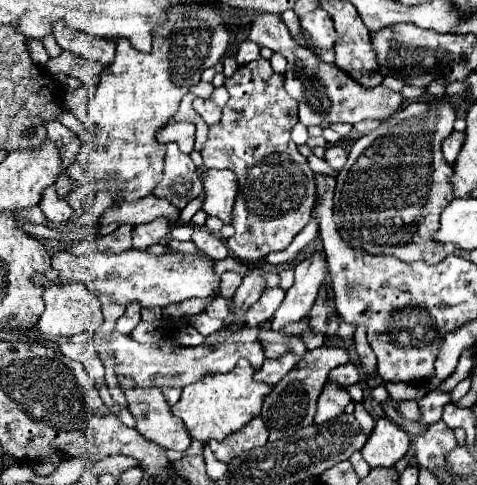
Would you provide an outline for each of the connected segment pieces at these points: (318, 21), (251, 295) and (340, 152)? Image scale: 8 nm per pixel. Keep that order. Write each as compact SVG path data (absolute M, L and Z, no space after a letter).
M316 9L300 19L302 31L308 35L306 47L312 51L328 51L334 47L338 35L330 15L324 9Z
M252 269L242 285L238 287L232 303L230 303L230 311L238 313L238 311L248 311L260 297L260 293L264 291L264 279L262 279L262 269Z
M328 145L324 153L324 161L334 169L340 171L346 165L346 151L340 145Z

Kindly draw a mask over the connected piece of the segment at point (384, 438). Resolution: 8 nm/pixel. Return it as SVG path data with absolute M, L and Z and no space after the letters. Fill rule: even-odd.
M382 417L362 449L362 457L370 467L392 467L410 449L410 435Z

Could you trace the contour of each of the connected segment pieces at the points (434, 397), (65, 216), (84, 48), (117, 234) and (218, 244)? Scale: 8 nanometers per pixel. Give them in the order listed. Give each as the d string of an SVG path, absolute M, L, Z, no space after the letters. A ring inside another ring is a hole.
M432 391L420 399L420 411L422 411L422 425L432 425L442 419L442 409L448 405L450 391Z
M48 187L48 191L44 191L42 201L40 201L40 209L46 215L46 219L52 223L66 223L74 215L74 209L68 205L68 201L56 199L54 187Z
M56 23L54 37L64 51L70 51L86 61L96 61L104 67L108 67L114 61L114 41L96 39L92 35L84 35L82 31L70 31L68 27L64 27L64 23Z
M122 225L114 233L104 235L96 241L96 249L100 253L120 253L120 251L126 251L124 247L132 249L132 227L130 225Z
M196 227L192 241L196 243L198 251L210 255L212 259L226 259L228 257L228 247L222 239L218 239L216 235L212 235L210 231L206 231L204 227Z

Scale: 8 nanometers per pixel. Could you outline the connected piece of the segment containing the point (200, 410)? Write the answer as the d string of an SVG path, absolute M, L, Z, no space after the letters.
M240 359L236 367L228 373L204 375L200 381L182 389L182 397L172 405L172 415L182 419L188 435L200 443L210 439L222 441L226 435L240 431L252 417L260 415L260 407L270 387L266 383L256 383L254 371L246 359Z

